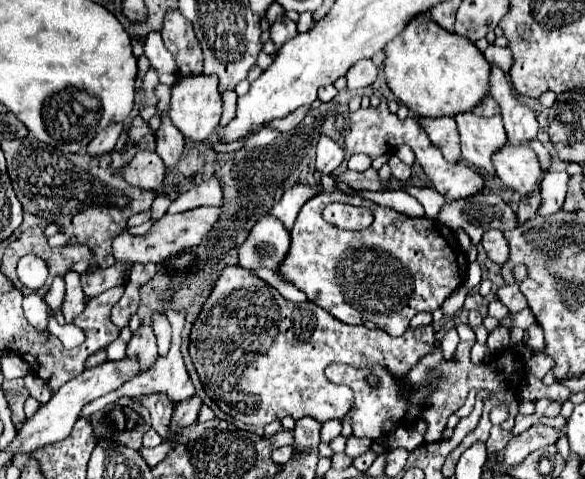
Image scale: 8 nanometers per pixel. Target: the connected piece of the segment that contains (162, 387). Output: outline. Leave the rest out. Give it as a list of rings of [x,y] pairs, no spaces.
[[[167,310],[167,318],[173,326],[173,344],[171,344],[171,350],[167,356],[157,356],[157,362],[155,366],[151,366],[151,370],[145,370],[141,372],[137,378],[133,378],[131,382],[123,384],[119,390],[111,392],[111,394],[105,394],[93,402],[89,402],[87,406],[83,406],[81,410],[81,416],[83,418],[89,418],[93,412],[101,410],[103,406],[107,406],[109,402],[115,402],[119,396],[135,396],[135,394],[153,394],[153,392],[159,392],[159,394],[167,394],[173,402],[183,402],[187,398],[191,398],[195,394],[195,388],[193,388],[193,382],[189,378],[189,372],[185,368],[185,362],[183,362],[183,356],[181,356],[181,330],[185,326],[185,318],[187,318],[187,310]]]

